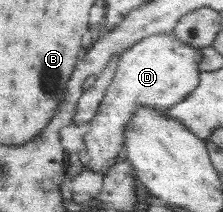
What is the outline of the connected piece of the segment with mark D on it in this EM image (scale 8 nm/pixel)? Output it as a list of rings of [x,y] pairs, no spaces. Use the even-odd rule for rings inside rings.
[[[169,33],[168,35],[147,37],[121,52],[115,75],[109,83],[105,98],[101,101],[97,115],[89,121],[90,129],[85,133],[83,139],[85,141],[85,152],[82,157],[83,169],[99,171],[121,153],[124,153],[125,128],[129,128],[129,120],[133,119],[133,112],[140,105],[149,105],[154,109],[167,111],[176,104],[181,104],[181,101],[193,93],[200,84],[200,49],[201,47],[181,42],[174,33]]]

